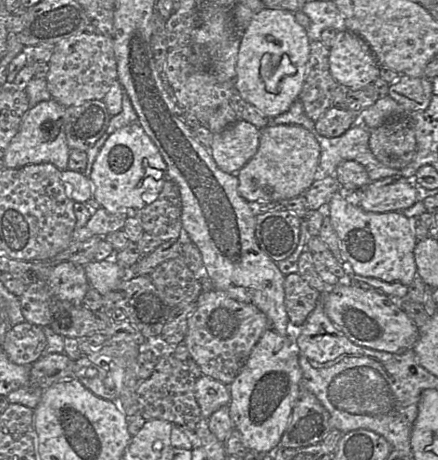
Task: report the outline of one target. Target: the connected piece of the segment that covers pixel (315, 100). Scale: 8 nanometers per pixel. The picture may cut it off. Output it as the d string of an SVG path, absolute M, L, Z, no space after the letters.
M321 41L310 42L307 71L298 99L314 122L333 106L333 91L339 84L331 75L329 54L330 48Z

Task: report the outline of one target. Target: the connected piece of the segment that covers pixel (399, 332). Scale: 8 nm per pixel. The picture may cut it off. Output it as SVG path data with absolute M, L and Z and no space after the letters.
M338 283L321 293L321 302L332 323L354 344L389 353L413 349L419 329L407 314L394 305L388 296L365 283Z

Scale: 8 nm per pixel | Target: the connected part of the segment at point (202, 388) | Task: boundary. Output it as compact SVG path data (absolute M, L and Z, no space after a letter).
M203 375L196 379L195 398L200 407L201 416L207 419L220 407L229 404L229 386Z

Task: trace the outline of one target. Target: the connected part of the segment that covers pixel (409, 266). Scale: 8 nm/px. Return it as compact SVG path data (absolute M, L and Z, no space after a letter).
M340 189L329 201L329 218L339 238L340 249L346 261L348 261L355 274L365 277L373 277L388 283L400 283L409 286L417 272L414 249L417 243L413 225L401 211L385 213L367 212L359 205L348 202L345 198L347 190Z

